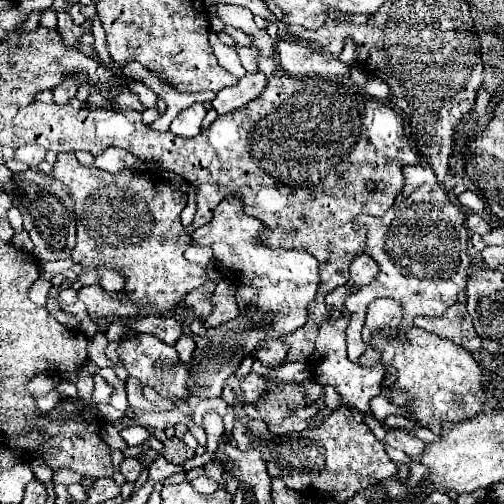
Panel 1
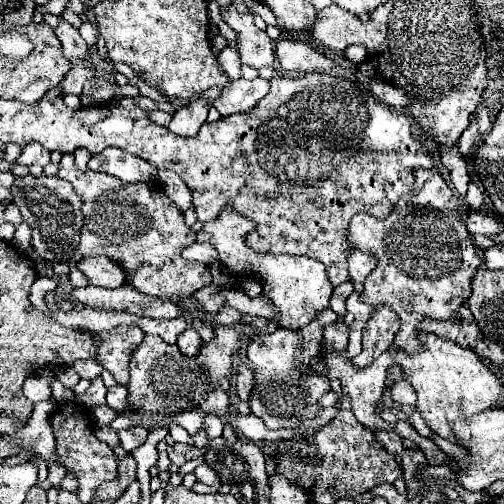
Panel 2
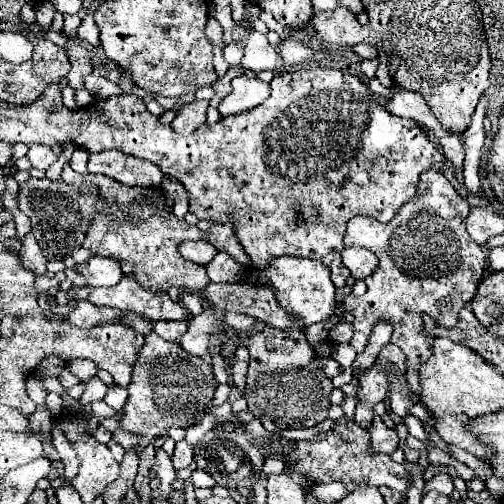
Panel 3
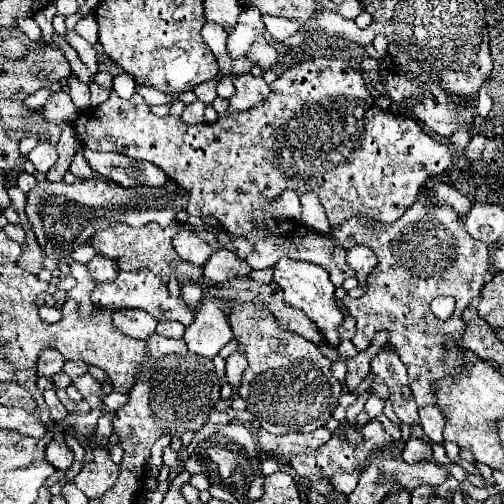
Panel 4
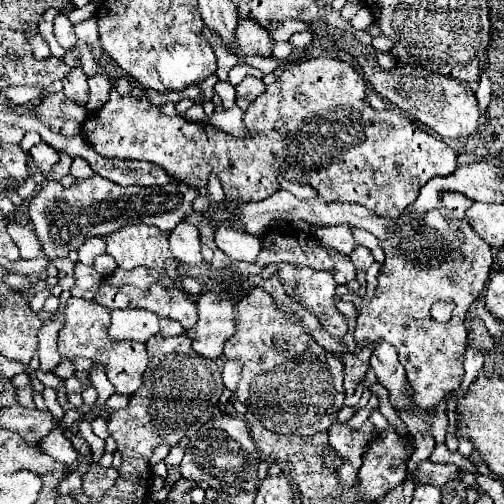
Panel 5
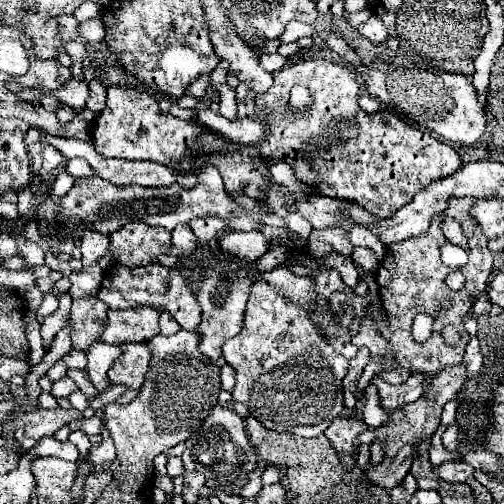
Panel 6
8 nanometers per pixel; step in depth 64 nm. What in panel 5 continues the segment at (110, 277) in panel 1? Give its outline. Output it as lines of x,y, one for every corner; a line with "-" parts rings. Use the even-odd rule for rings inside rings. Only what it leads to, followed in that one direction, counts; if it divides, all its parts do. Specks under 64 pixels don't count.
102,254
102,256
98,256
96,260
94,260
94,270
100,274
100,276
110,276
110,274
114,274
114,270
116,270
116,260
112,260
112,256
108,256
108,254

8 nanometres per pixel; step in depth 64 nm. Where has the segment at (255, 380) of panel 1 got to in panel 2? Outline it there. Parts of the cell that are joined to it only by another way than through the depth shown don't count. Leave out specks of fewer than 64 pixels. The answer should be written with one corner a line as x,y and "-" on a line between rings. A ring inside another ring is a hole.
239,365
238,369
238,376
236,376
238,398
242,402
248,402
250,394
252,394
252,386
254,386
254,374
247,368
247,365

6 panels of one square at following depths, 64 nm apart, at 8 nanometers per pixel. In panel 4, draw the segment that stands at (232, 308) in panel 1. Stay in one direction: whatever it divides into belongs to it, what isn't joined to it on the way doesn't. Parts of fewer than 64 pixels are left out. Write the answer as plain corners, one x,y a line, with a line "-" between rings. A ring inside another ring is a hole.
264,304
236,306
228,314
234,340
244,346
248,368
238,388
248,410
260,420
270,434
314,432
324,426
332,410
338,406
336,396
342,392
340,382
330,372
330,360
324,358
316,344
296,336
290,330
278,328

